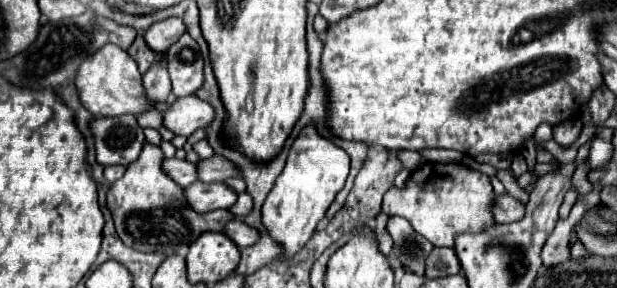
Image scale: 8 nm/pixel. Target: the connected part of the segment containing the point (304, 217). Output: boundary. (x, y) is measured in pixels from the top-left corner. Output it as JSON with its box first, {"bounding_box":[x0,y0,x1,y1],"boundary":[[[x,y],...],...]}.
{"bounding_box":[263,123,349,257],"boundary":[[[307,123],[293,141],[285,169],[277,177],[263,205],[263,225],[275,241],[283,243],[283,257],[293,257],[311,239],[317,223],[333,203],[335,195],[343,189],[347,175],[349,155],[327,137],[323,137],[315,123]]]}

